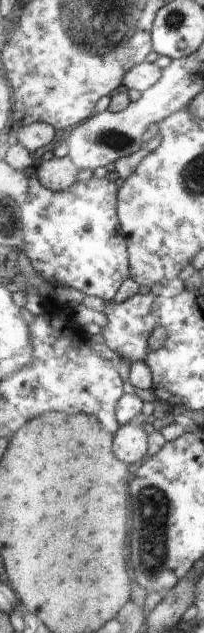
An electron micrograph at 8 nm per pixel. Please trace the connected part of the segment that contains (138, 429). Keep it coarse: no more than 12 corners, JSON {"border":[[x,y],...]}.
{"border":[[139,421],[120,427],[115,454],[127,464],[149,456],[149,434]]}

